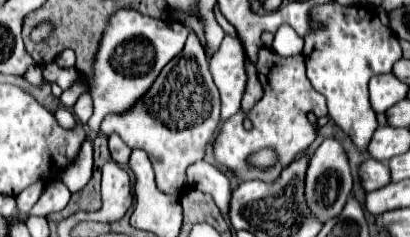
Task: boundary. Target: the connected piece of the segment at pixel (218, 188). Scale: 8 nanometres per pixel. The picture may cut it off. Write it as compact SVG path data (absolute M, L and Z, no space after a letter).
M198 161L186 169L186 177L188 177L188 185L192 189L212 195L212 199L220 207L222 215L226 215L232 187L230 187L230 179L218 167L210 165L206 161Z

